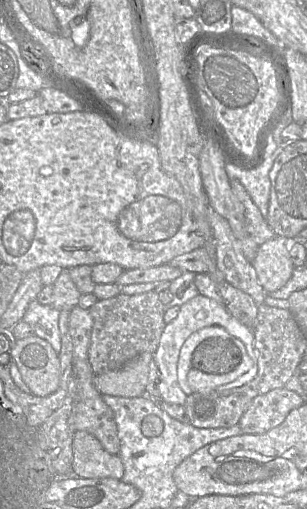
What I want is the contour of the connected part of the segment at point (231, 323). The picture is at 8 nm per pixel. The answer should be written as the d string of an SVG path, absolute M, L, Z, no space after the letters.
M199 293L195 297L181 305L179 313L176 316L176 318L165 325L159 340L158 347L153 354L154 360L156 361L157 368L160 374L159 390L160 398L162 401L182 406L184 405L187 395L180 388L177 378L177 365L180 349L185 340L192 333L204 327L213 325L223 327L232 336L240 339L244 343L246 351L253 361L253 366L250 370L248 370L246 373L238 377L236 380L217 387L216 390L223 391L241 387L246 383L250 382L256 376L258 372L258 366L257 356L254 347L255 337L253 329L247 327L246 325L242 324L239 320L237 320L235 317L233 317L223 305Z

